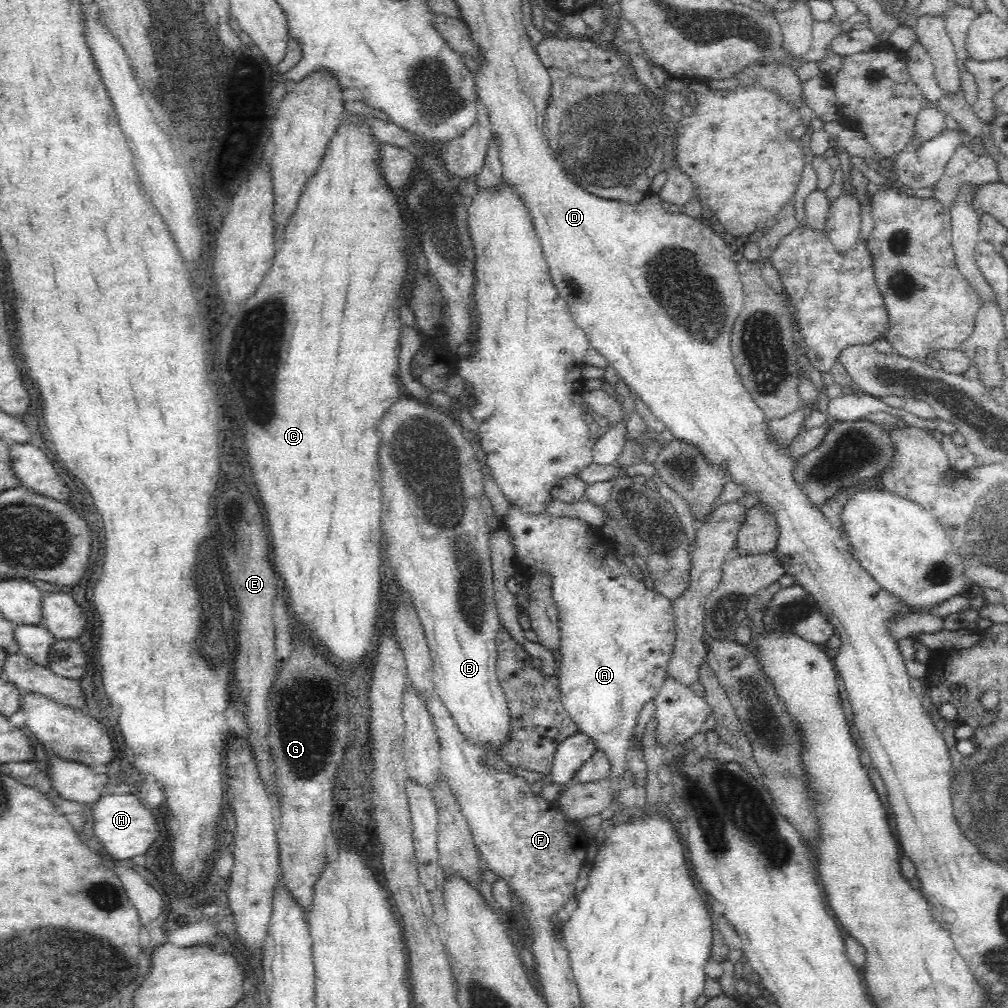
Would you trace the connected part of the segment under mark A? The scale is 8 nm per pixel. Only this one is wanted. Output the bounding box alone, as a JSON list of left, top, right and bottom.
[503,506,675,777]

